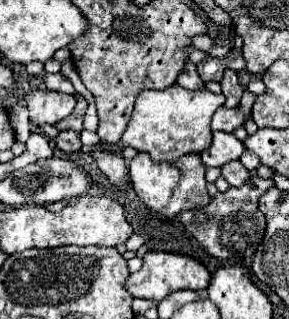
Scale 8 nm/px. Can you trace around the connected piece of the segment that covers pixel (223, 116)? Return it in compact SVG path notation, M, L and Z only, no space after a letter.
M244 92L240 106L238 108L220 108L214 118L212 118L212 130L224 130L224 132L234 132L238 126L242 126L252 112L256 96L252 92Z

